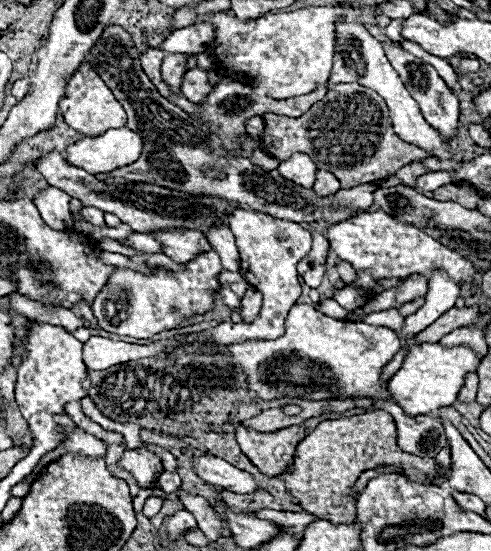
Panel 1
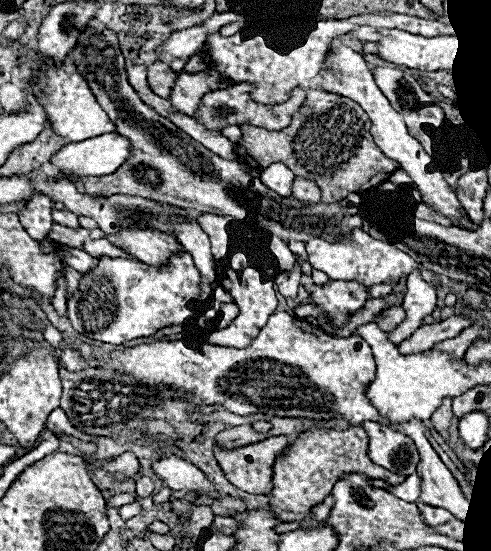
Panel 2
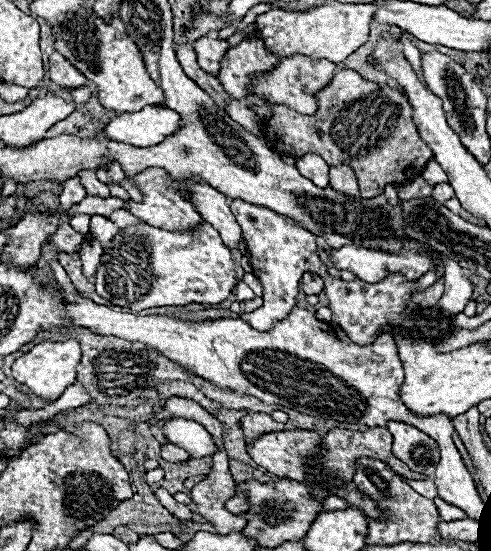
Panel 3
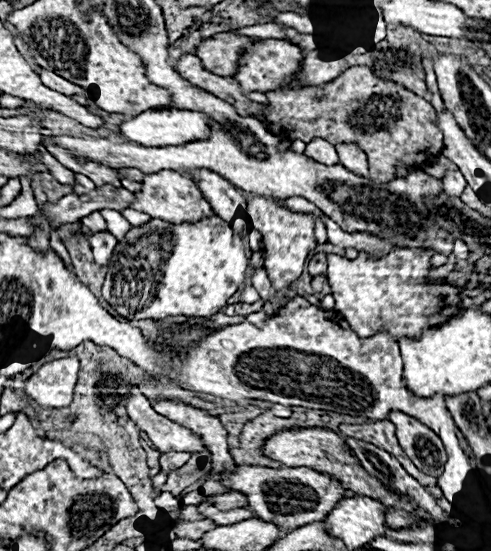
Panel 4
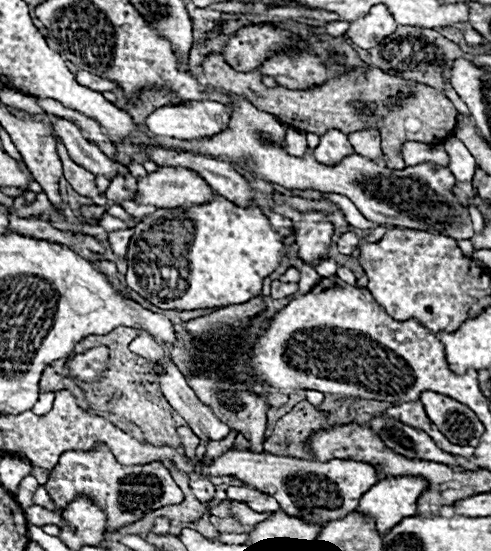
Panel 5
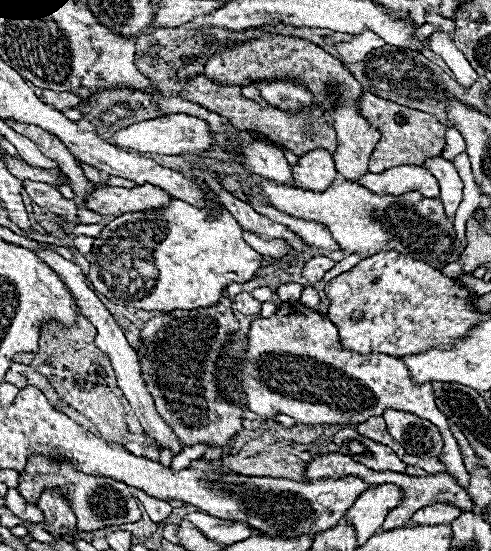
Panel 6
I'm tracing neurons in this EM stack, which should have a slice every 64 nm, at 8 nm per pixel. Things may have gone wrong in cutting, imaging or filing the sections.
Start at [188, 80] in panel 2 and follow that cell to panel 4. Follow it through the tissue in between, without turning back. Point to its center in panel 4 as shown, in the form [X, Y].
[269, 65]

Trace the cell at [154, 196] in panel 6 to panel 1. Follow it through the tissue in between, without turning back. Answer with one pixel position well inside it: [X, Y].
[184, 246]

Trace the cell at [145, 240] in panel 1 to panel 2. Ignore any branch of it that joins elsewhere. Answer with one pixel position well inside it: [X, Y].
[96, 248]

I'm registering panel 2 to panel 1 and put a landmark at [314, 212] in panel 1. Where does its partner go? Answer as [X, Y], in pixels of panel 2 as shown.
[293, 223]

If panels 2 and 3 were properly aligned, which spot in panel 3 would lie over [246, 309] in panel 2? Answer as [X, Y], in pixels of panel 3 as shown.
[271, 301]

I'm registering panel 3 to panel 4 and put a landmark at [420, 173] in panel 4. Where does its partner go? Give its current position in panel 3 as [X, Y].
[407, 184]

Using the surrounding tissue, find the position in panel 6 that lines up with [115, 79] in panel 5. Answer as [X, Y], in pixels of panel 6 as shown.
[75, 94]

